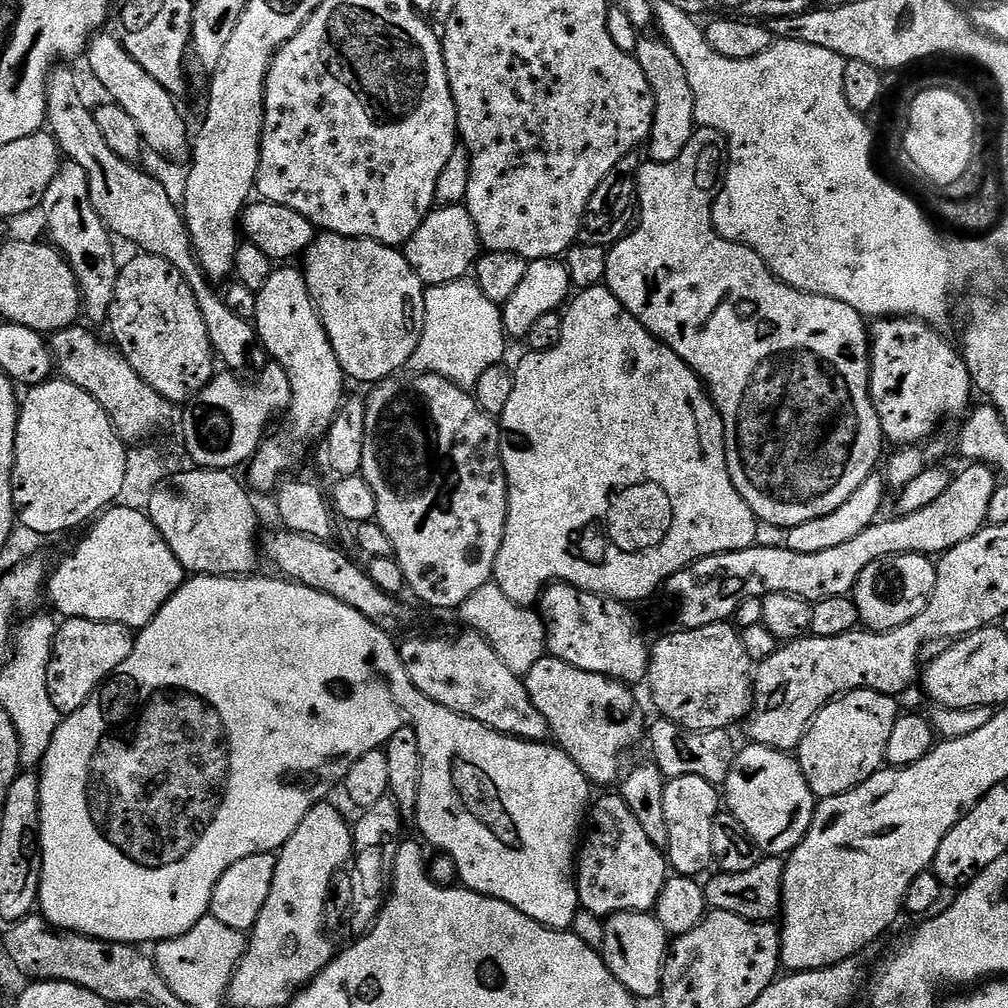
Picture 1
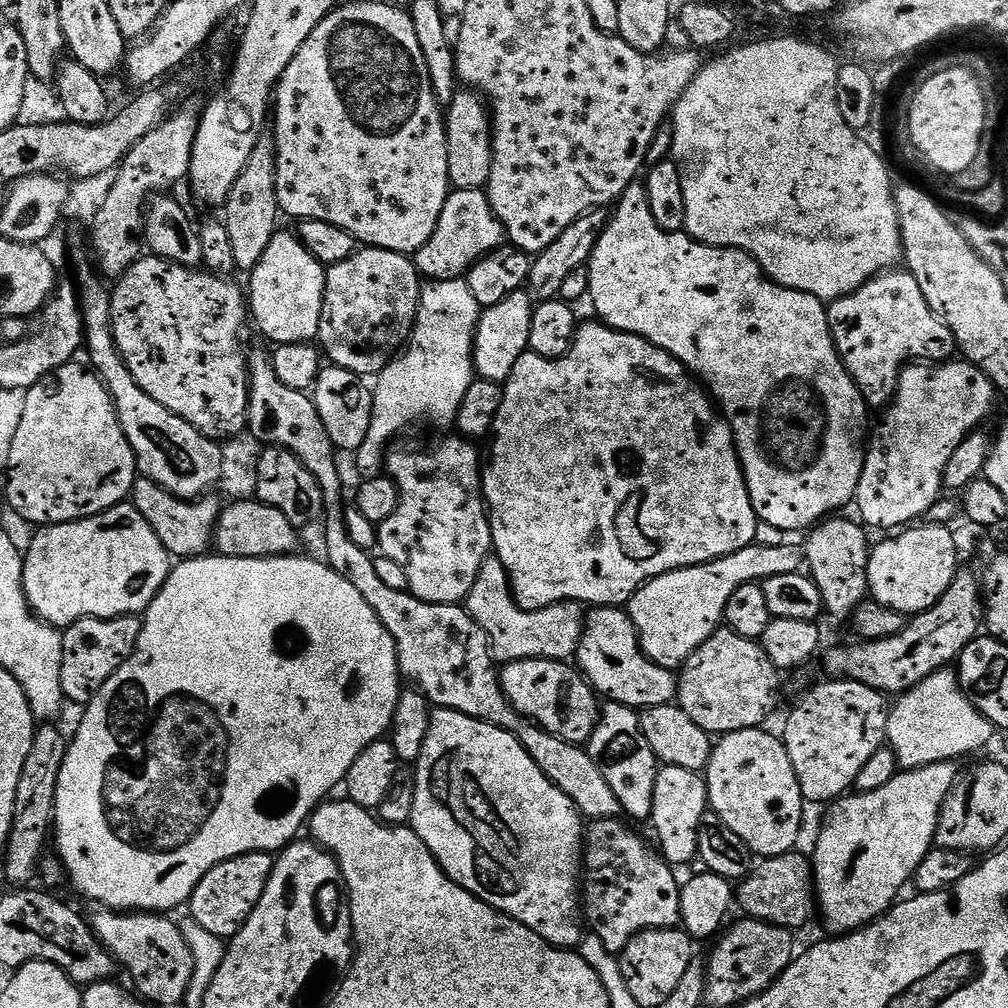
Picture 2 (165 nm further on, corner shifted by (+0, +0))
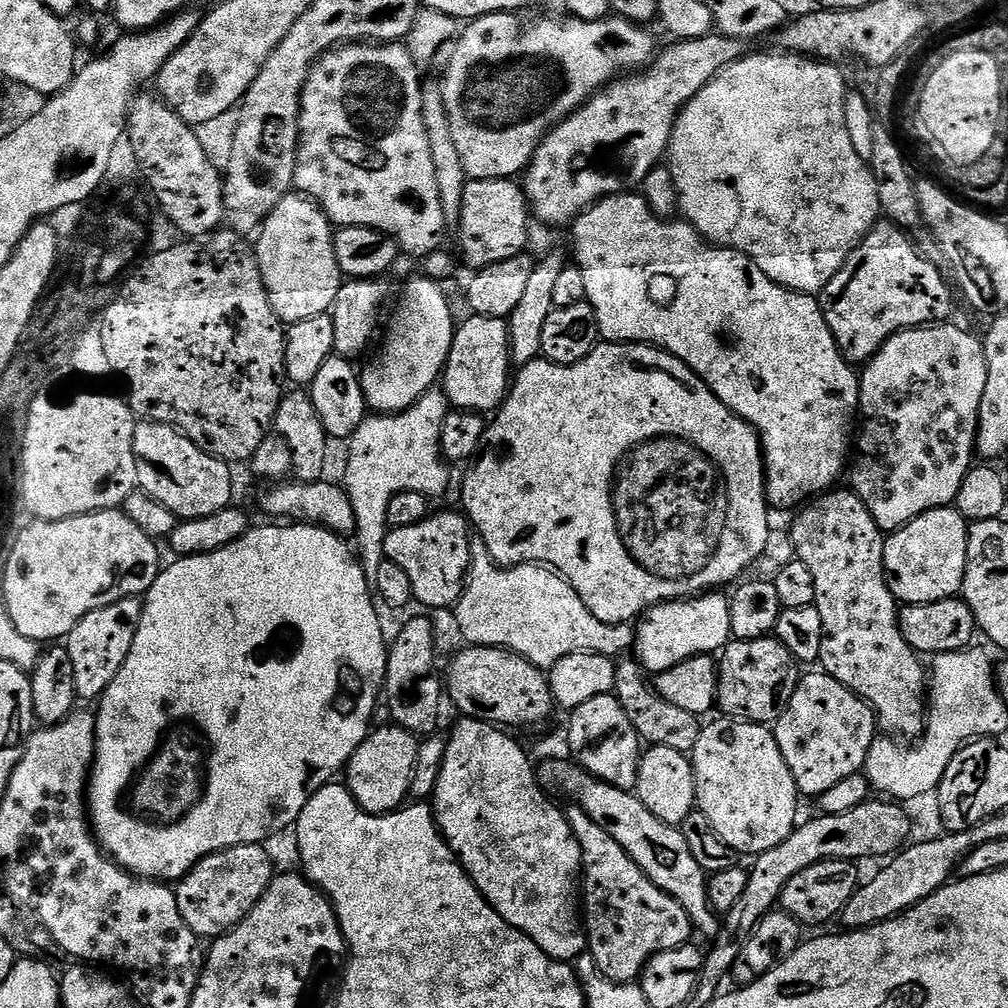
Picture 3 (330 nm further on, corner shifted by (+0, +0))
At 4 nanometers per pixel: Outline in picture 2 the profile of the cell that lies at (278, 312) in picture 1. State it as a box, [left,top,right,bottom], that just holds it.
[246,230,326,345]

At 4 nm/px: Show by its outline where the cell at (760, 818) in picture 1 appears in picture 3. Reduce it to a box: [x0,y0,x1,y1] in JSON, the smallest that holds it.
[690,718,798,858]

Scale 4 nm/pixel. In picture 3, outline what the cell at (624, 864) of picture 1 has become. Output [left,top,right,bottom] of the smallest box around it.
[566,806,693,984]

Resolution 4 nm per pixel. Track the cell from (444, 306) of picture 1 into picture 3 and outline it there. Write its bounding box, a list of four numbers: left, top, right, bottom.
[342,390,449,581]

